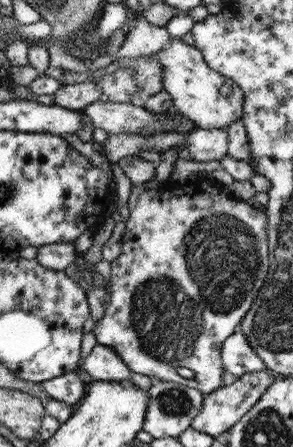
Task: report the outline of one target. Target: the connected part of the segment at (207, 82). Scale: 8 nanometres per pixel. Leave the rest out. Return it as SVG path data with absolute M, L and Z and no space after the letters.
M176 38L164 40L160 51L150 55L161 65L162 89L169 93L172 108L197 128L227 129L242 115L243 93L231 79L223 77L205 64L199 49Z

